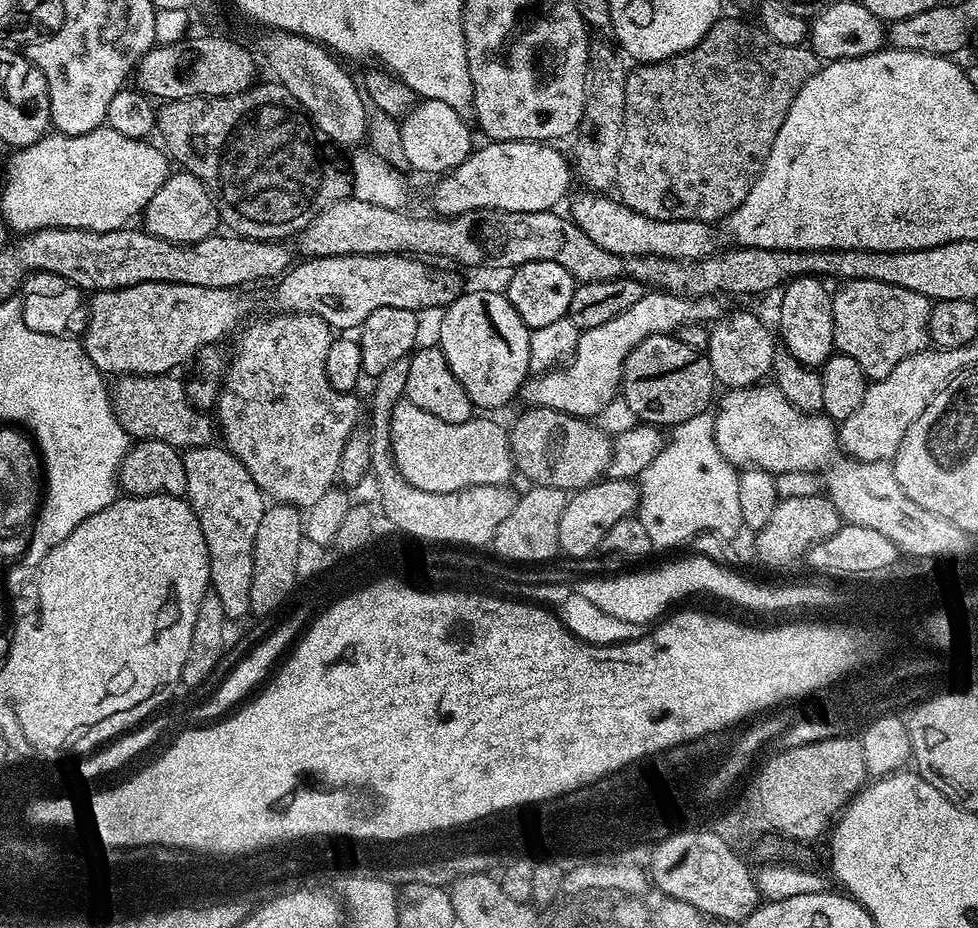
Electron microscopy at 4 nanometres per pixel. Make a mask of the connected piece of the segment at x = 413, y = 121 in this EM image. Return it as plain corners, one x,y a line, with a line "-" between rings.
421,99
400,120
402,151
411,171
447,174
462,166
474,151
472,132
463,120
461,109
446,106
446,102

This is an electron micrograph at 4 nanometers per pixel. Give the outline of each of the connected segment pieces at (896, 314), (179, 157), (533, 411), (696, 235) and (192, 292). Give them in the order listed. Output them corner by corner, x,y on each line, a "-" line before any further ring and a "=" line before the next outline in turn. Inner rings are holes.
845,280
840,289
832,292
832,313
834,314
834,348
839,355
854,358
868,376
869,381
886,378
894,366
930,344
928,323
932,304
927,296
902,286
892,286
877,280
=
260,82
246,89
245,92
228,97
187,96
185,100
169,100
159,105
154,116
154,126
158,132
160,130
160,136
164,139
162,141
163,147
170,153
171,159
175,163
177,160
180,163
177,165
183,171
197,176
208,188
208,191
212,193
216,201
216,209
220,211
223,227
228,227
225,229
229,233
245,236
251,240
284,242
301,232
318,213
326,210
326,206
330,206
339,200
349,199
353,195
352,173
349,161
340,157
341,149
333,140
329,140
326,134
322,134
322,130
318,130
318,126
309,116
308,111
298,102
298,98
294,98
294,94
290,94
290,90
286,90
283,84
271,83
261,84
=
528,406
525,412
510,424
508,441
512,447
512,462
515,469
525,476
529,485
541,488
554,486
565,490
588,488
607,473
612,461
613,437
600,429
599,423
583,416
571,416
553,408
=
580,190
576,197
573,195
572,213
570,219
586,234
586,238
591,238
593,242
598,242
602,250
610,250
610,254
619,256
657,256
658,258
670,258
671,260
704,260
708,256
716,255
718,245
716,245
716,232
711,223
703,220
655,220
649,216
638,214
630,210
625,204
621,204
619,199
608,194
599,194
591,190
=
142,282
125,288
93,292
87,301
88,324
82,333
84,352
100,372
109,377
112,375
112,378
163,376
176,370
179,364
187,365
200,349
219,345
223,336
236,332
245,323
244,315
248,312
246,293
238,288
207,288
170,282

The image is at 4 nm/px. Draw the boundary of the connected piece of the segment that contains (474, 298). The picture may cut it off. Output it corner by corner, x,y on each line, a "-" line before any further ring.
461,291
454,303
443,309
438,347
444,351
454,378
462,382
473,405
500,408
521,395
530,376
530,338
532,333
522,322
518,310
503,291

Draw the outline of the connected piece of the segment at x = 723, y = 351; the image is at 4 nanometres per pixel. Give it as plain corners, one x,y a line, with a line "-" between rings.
736,312
728,320
724,319
719,319
711,327
706,353
717,383
728,390
761,383
771,373
773,366
776,349
773,331
771,334
767,326
750,312

